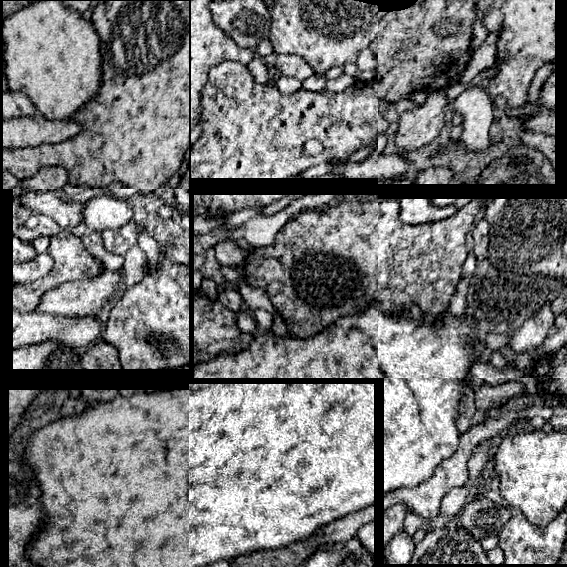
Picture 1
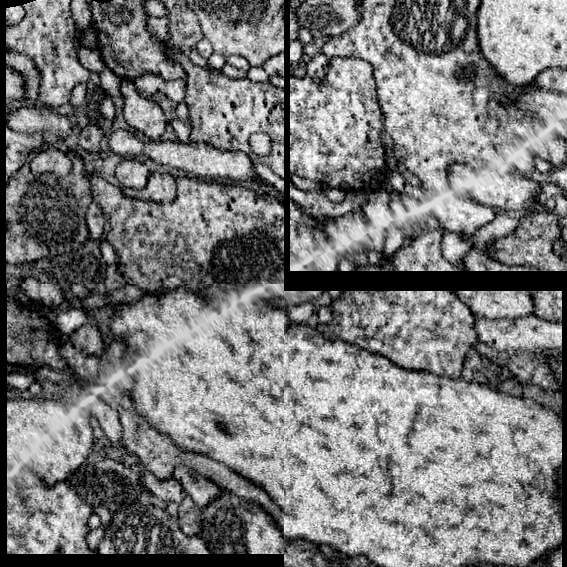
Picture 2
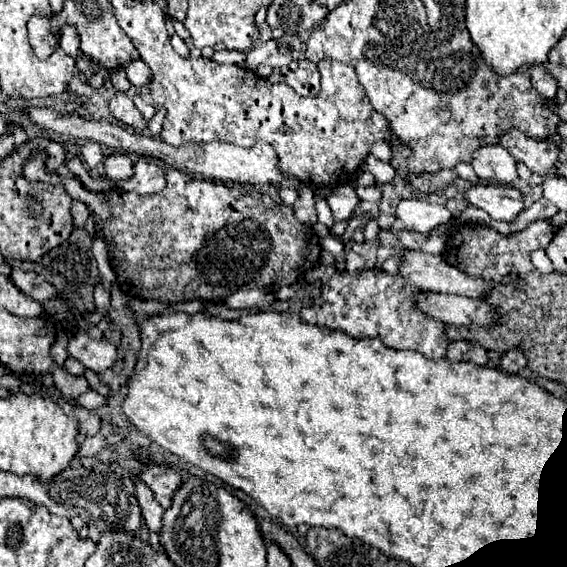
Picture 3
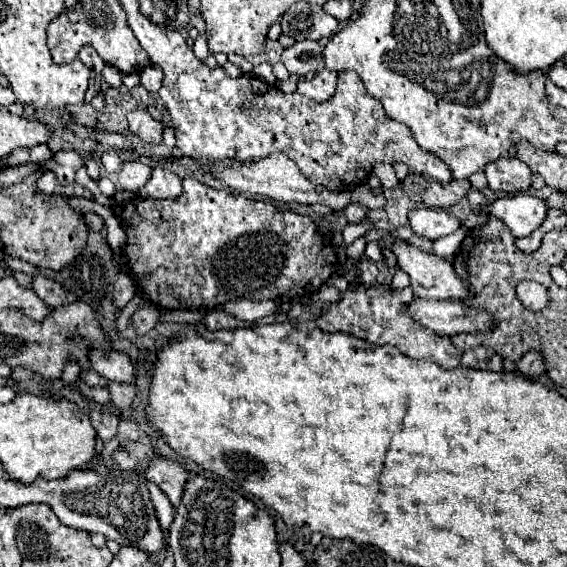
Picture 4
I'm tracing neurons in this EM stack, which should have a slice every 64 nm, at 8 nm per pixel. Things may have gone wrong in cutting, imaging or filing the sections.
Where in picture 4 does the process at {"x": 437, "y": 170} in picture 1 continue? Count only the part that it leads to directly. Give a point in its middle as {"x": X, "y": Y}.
{"x": 132, "y": 177}

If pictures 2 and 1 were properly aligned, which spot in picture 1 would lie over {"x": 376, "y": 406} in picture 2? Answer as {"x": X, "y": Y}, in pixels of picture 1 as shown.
{"x": 192, "y": 415}

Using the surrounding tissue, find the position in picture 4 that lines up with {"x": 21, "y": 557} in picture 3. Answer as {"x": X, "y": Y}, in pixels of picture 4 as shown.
{"x": 33, "y": 564}

